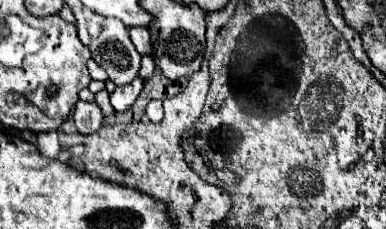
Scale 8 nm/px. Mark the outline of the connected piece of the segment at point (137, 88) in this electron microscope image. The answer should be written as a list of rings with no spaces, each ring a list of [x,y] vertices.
[[[134,78],[130,84],[126,86],[118,86],[112,94],[110,94],[110,102],[114,106],[116,112],[126,112],[138,98],[138,94],[142,92],[142,86],[144,86],[144,80],[140,78]]]

